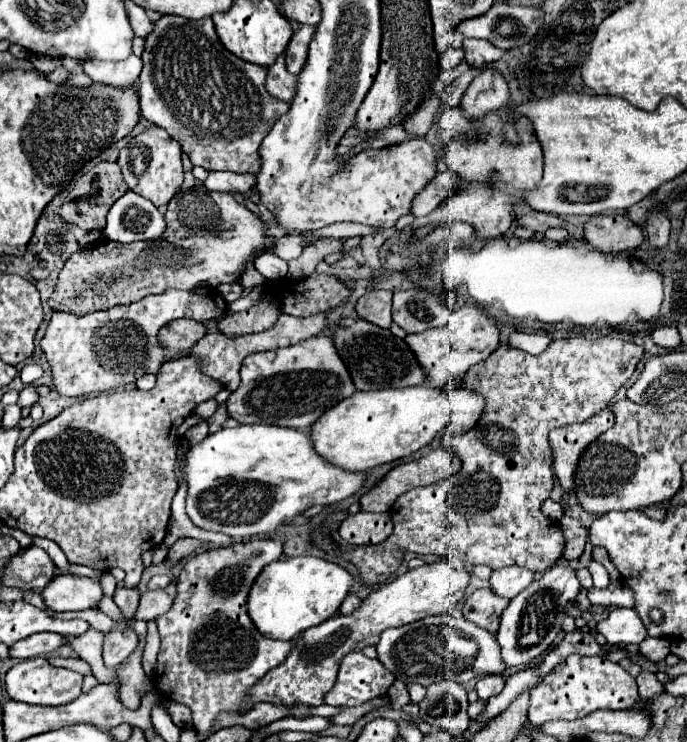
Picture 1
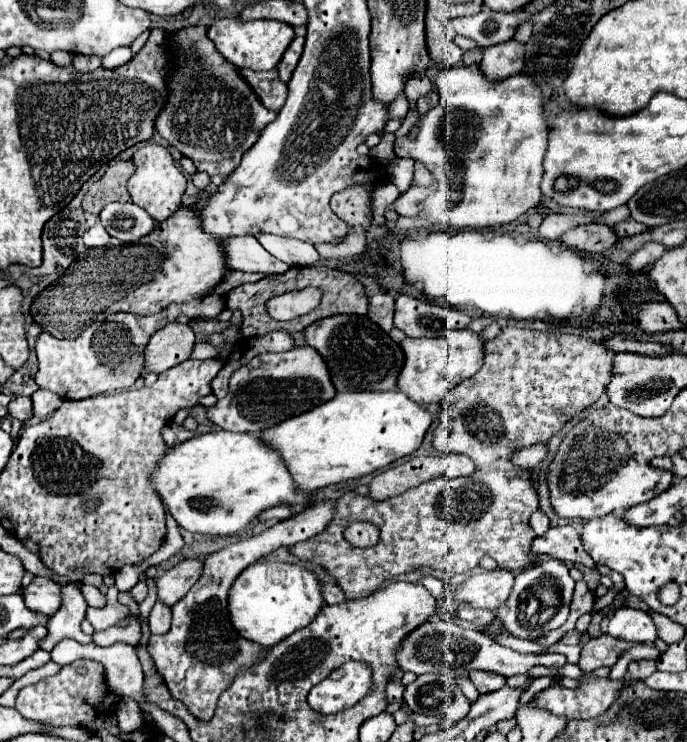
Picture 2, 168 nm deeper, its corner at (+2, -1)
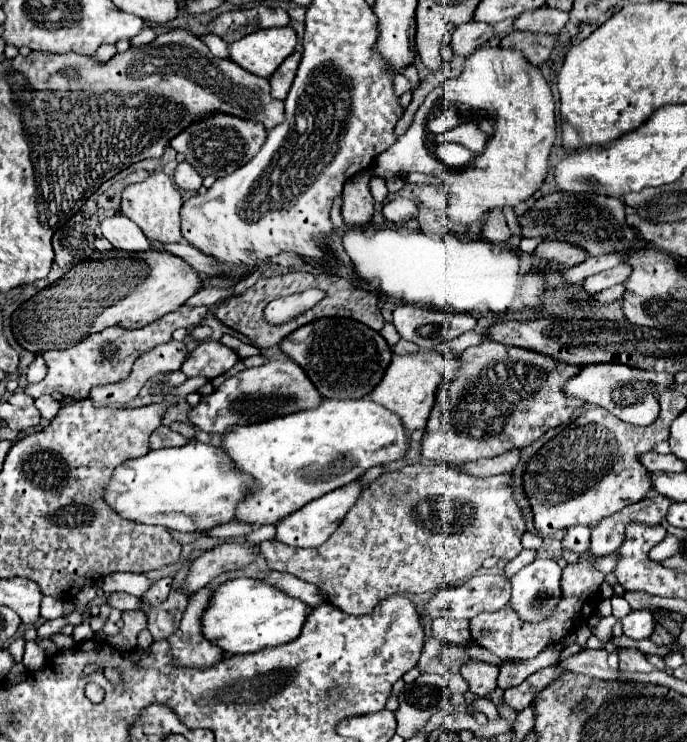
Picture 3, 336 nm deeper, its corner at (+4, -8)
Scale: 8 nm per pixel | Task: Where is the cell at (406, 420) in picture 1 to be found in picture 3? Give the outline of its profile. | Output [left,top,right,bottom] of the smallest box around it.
[220,398,410,526]

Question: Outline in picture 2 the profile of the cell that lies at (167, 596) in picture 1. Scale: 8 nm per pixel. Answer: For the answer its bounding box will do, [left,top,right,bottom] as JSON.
[156,557,204,607]

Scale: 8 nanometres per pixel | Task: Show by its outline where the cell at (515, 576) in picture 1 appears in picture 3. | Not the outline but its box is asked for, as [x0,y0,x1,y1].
[426,572,510,620]

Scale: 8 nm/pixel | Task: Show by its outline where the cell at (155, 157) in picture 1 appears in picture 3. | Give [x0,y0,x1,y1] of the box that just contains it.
[120,172,182,242]

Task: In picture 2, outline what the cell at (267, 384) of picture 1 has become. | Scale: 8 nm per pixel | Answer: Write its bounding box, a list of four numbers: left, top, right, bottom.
[206,345,336,433]

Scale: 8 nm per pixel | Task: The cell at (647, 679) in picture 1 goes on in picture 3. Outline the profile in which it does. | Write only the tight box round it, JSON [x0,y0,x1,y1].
[618,648,654,672]

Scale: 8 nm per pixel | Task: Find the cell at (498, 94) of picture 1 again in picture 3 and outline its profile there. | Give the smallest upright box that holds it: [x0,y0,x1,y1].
[498,30,554,66]

